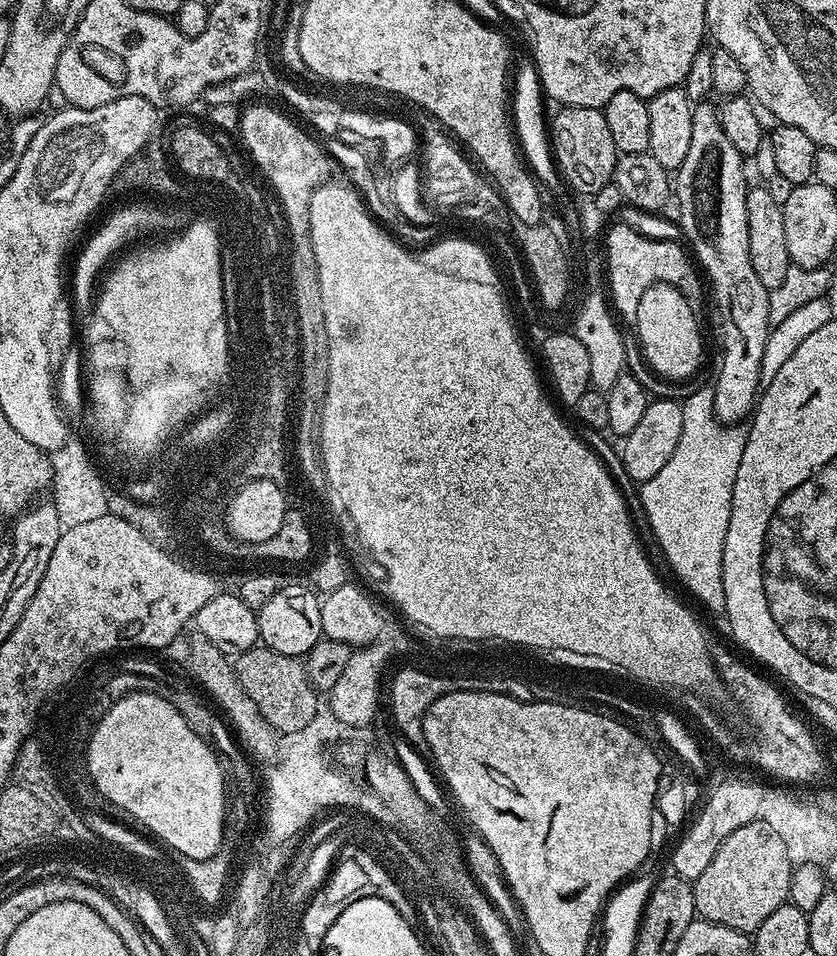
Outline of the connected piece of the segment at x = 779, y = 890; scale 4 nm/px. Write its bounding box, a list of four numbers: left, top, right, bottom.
[692,821,792,934]

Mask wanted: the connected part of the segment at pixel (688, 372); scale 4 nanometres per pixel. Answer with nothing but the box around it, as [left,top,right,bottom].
[634,284,704,380]

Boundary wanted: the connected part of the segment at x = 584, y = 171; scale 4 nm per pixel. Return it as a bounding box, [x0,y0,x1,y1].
[550,108,617,197]

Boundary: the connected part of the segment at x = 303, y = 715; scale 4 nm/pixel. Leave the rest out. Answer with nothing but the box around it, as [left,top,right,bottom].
[232,644,319,733]

